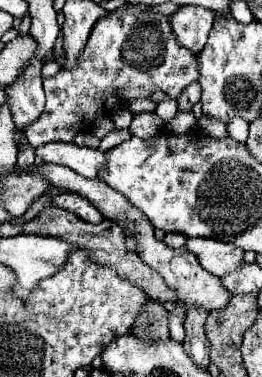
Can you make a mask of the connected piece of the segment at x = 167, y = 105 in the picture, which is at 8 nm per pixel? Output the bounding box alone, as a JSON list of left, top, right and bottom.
[156,98,178,122]

